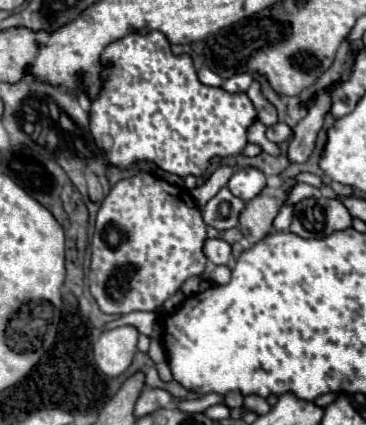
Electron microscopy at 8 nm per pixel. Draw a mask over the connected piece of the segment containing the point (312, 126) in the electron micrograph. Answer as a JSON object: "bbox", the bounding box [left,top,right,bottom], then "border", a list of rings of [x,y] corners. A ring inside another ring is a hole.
{"bbox":[288,88,332,162],"border":[[[324,88],[318,94],[314,106],[310,106],[308,116],[296,128],[292,128],[294,138],[292,138],[290,146],[288,146],[290,162],[306,162],[308,156],[314,152],[316,138],[318,138],[318,132],[320,132],[320,128],[324,124],[324,116],[330,112],[330,104],[332,104],[330,90]]]}

